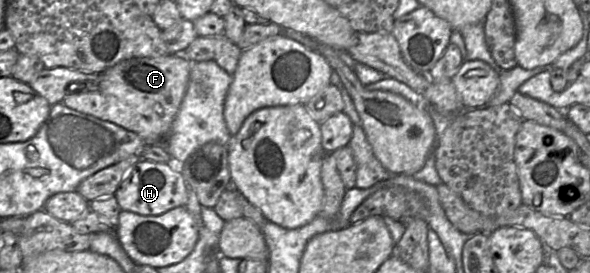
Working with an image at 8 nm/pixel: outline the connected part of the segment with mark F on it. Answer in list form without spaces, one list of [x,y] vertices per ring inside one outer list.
[[[175,54],[127,59],[99,74],[95,89],[69,93],[61,102],[71,109],[133,131],[147,144],[157,144],[166,138],[178,113],[188,86],[191,64]]]

